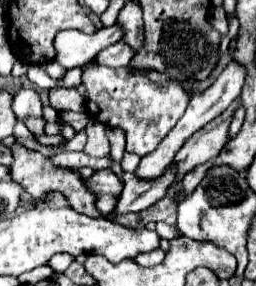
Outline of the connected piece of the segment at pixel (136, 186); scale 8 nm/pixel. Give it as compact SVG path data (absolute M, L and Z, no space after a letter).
M172 162L164 170L164 174L160 174L158 178L152 178L152 180L142 180L142 178L136 178L134 174L125 171L122 176L124 176L124 190L116 204L116 214L140 212L140 210L152 206L152 202L156 202L156 198L164 196L164 190L178 176L178 166L176 166L176 162Z

